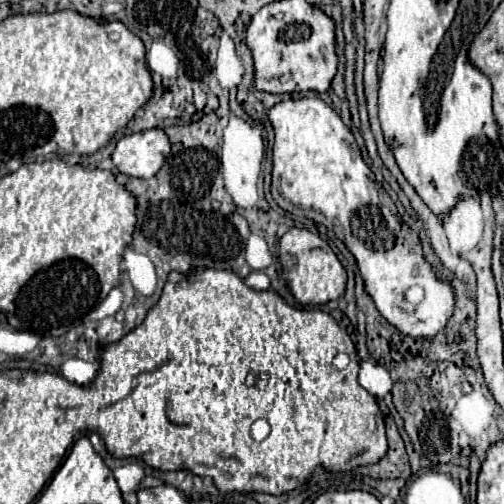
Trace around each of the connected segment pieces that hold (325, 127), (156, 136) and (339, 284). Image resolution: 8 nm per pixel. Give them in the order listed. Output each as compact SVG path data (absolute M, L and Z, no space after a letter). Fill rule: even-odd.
M291 98L275 104L267 112L267 118L275 132L271 184L271 194L275 202L283 210L294 215L307 216L317 224L323 224L327 230L335 232L335 236L355 256L357 268L365 282L365 292L373 298L379 314L401 334L413 338L431 338L441 332L453 314L453 288L437 280L433 268L425 262L419 236L401 222L393 200L389 198L389 194L385 194L381 184L373 180L375 176L363 162L353 134L341 122L337 112L319 98ZM365 206L375 206L381 210L359 210Z
M145 130L139 134L123 136L111 160L117 172L131 176L131 178L151 178L163 166L167 154L171 152L171 144L163 130Z
M289 228L279 238L279 262L287 286L299 304L325 304L345 292L347 274L331 246L307 228Z

